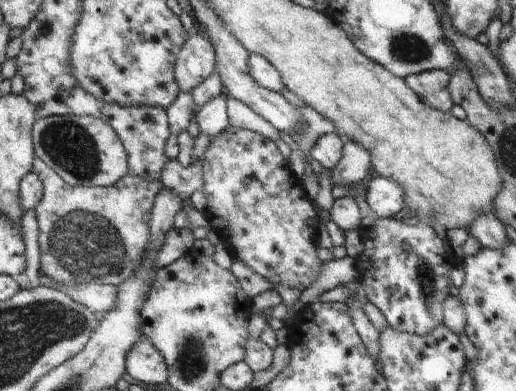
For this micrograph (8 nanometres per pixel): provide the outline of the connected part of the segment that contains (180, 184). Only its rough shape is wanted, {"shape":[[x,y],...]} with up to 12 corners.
{"shape":[[178,160],[164,168],[164,190],[188,200],[204,192],[202,164],[184,168]]}

